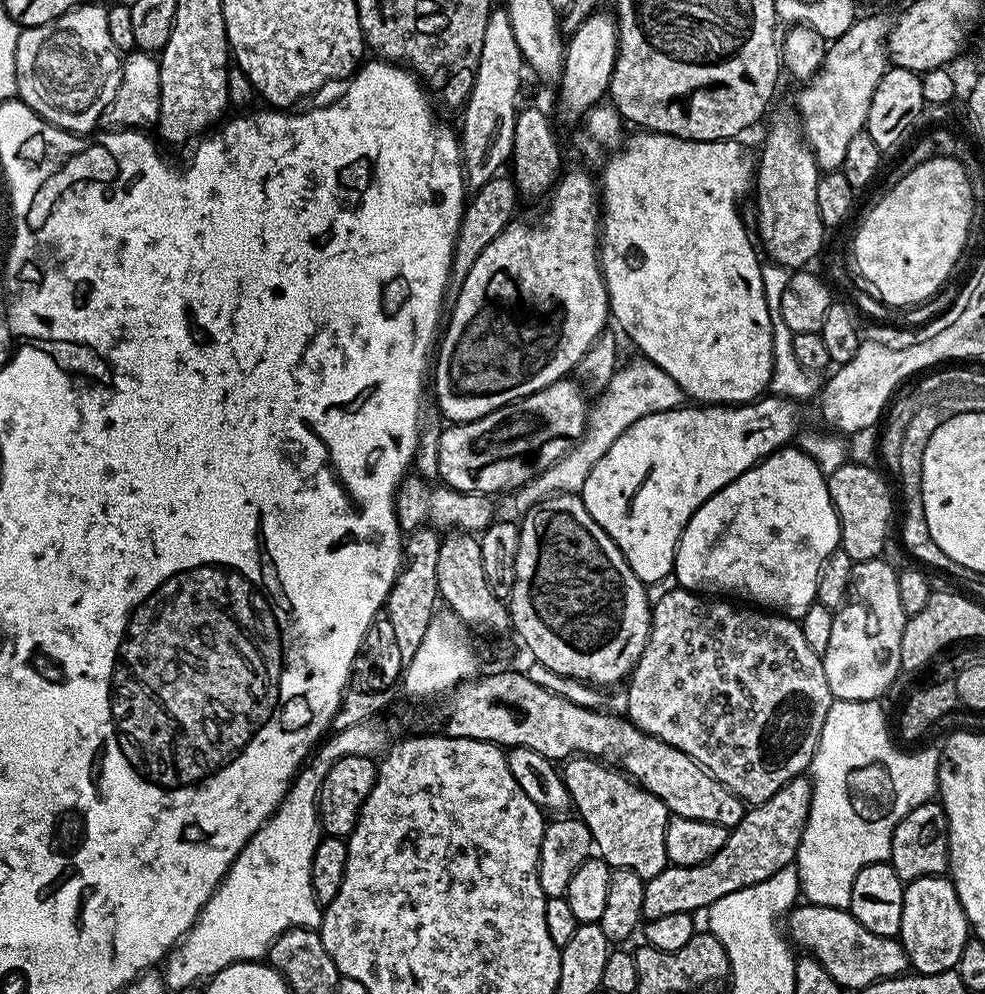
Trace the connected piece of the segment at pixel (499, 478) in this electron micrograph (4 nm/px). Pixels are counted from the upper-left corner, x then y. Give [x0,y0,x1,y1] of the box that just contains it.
[438,378,590,493]

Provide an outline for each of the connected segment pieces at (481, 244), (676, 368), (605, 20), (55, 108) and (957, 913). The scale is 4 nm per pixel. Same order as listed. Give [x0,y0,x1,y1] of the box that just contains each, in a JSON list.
[[446,174,522,302],[598,130,773,406],[560,10,620,118],[16,2,122,133],[898,875,969,976]]

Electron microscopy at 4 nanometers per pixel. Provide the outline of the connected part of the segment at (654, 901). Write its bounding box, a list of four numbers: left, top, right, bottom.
[642,775,812,921]

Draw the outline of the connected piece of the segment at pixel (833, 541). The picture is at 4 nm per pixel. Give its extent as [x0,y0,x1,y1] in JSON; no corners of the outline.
[674,446,840,618]

